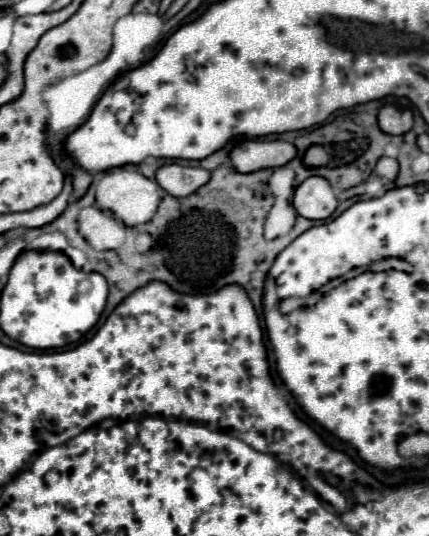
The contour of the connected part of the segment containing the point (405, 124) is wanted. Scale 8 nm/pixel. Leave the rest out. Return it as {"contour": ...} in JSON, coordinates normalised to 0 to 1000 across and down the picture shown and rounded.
{"contour":[[[897,198],[883,209],[883,235],[902,250],[949,250],[963,235],[958,205],[930,205],[921,198]]]}

